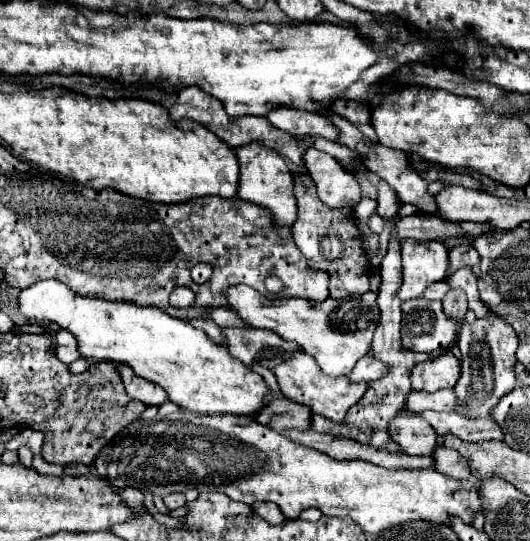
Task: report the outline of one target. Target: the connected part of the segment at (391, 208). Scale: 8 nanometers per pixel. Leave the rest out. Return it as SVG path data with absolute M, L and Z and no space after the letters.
M379 181L379 195L377 195L377 213L383 217L383 219L389 219L397 213L399 209L399 199L397 195L391 191L391 187L385 183L385 181Z

